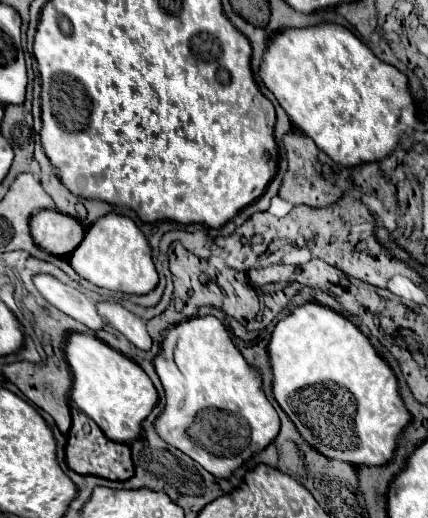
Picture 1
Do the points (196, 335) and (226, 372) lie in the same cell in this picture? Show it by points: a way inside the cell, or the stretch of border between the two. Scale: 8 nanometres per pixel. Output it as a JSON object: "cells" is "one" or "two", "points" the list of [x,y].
{"cells":"one","points":[[212,352]]}

